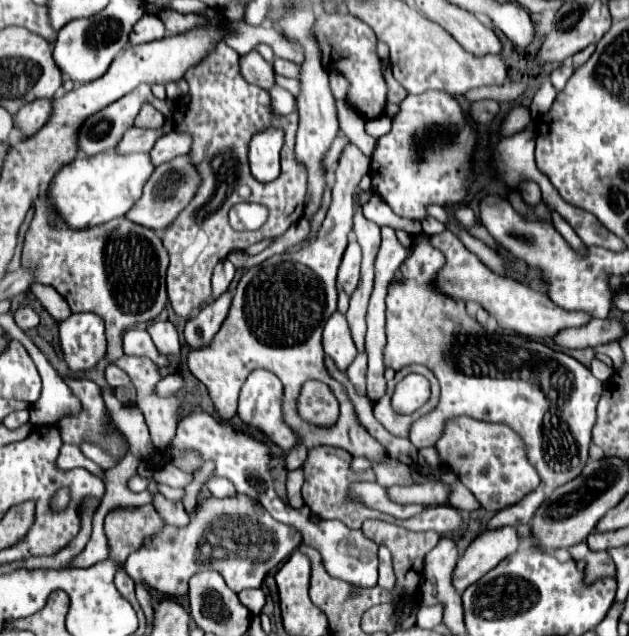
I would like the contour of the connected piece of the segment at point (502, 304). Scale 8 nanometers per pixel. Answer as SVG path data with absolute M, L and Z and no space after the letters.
M442 231L438 235L430 235L430 245L440 249L446 257L444 267L436 273L434 289L438 293L444 293L446 297L452 297L456 301L476 301L480 303L502 329L510 329L518 335L524 335L528 339L550 339L560 329L568 327L580 327L588 321L588 315L582 311L564 311L556 303L552 303L546 295L528 291L528 284L521 279L502 277L492 273L474 253L470 253L464 243L452 233Z

